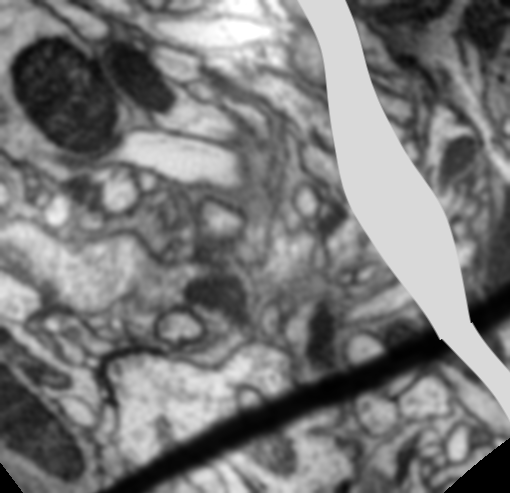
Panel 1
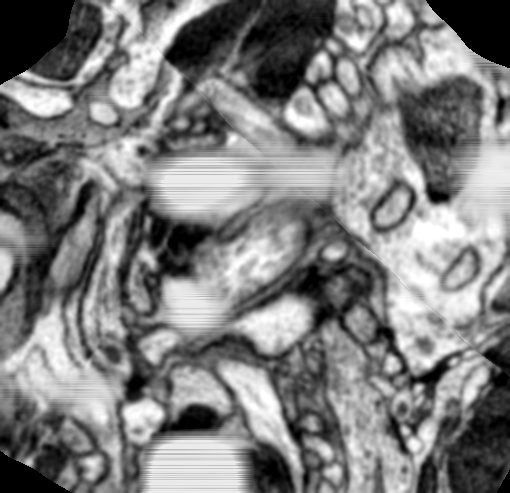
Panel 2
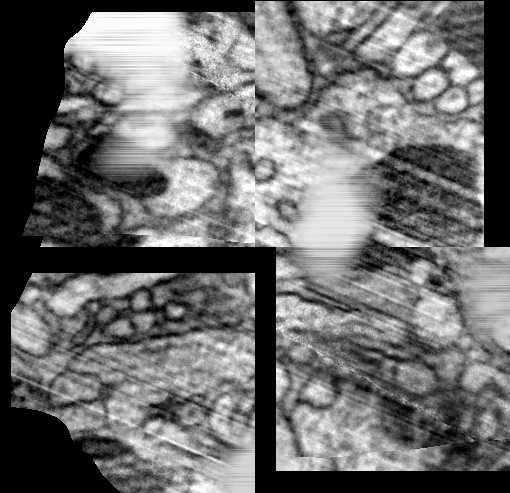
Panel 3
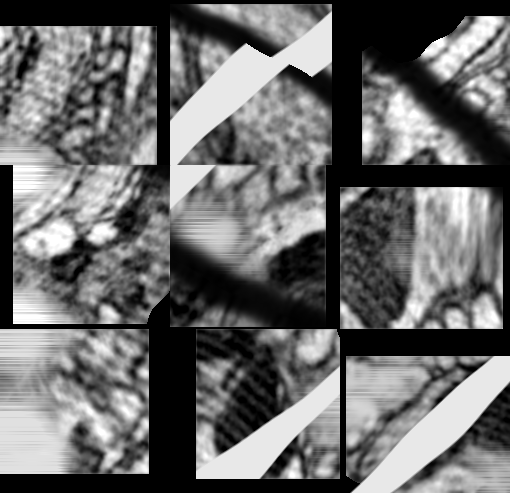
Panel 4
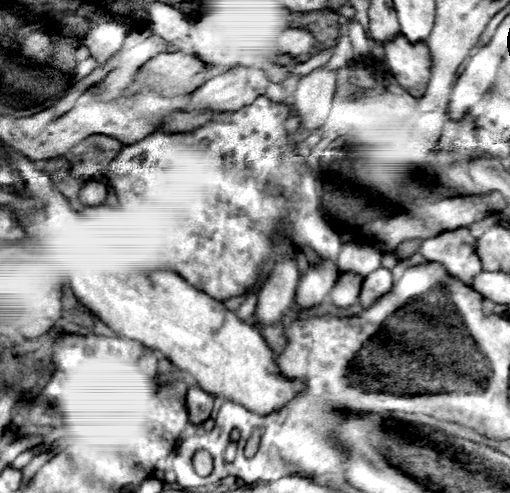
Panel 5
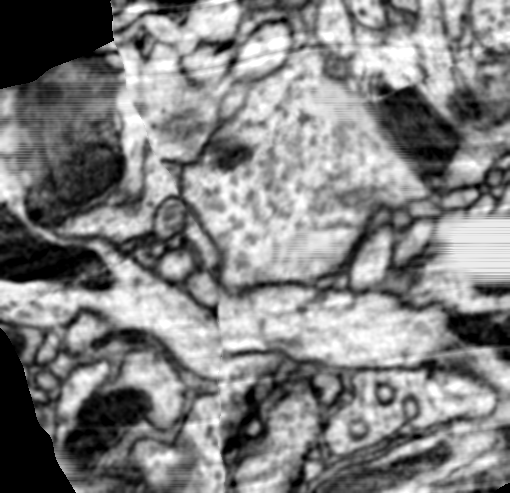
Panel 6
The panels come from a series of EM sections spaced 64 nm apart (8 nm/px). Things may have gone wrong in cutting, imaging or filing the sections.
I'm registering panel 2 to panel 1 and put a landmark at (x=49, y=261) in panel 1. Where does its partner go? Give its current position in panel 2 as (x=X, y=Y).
(x=364, y=458)

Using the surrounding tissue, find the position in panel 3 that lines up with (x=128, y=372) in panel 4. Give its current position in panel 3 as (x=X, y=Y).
(x=455, y=373)

